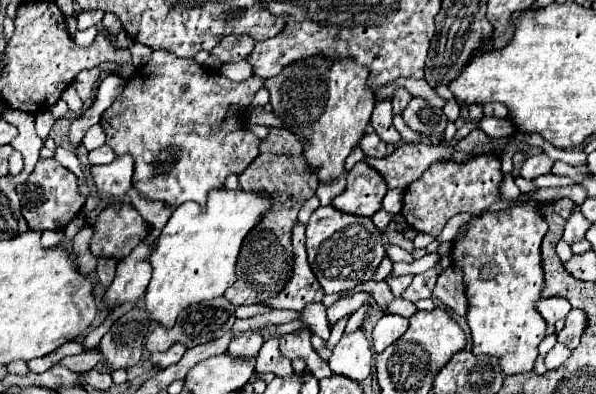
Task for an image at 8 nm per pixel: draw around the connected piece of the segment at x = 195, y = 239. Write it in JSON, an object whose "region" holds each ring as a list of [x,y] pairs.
{"region":[[[242,189],[214,191],[214,195],[208,197],[206,211],[202,211],[200,205],[192,201],[180,205],[164,225],[148,255],[152,279],[144,295],[144,305],[150,317],[158,325],[172,329],[182,311],[224,295],[236,281],[234,267],[240,245],[264,211],[268,211],[268,199]]]}

